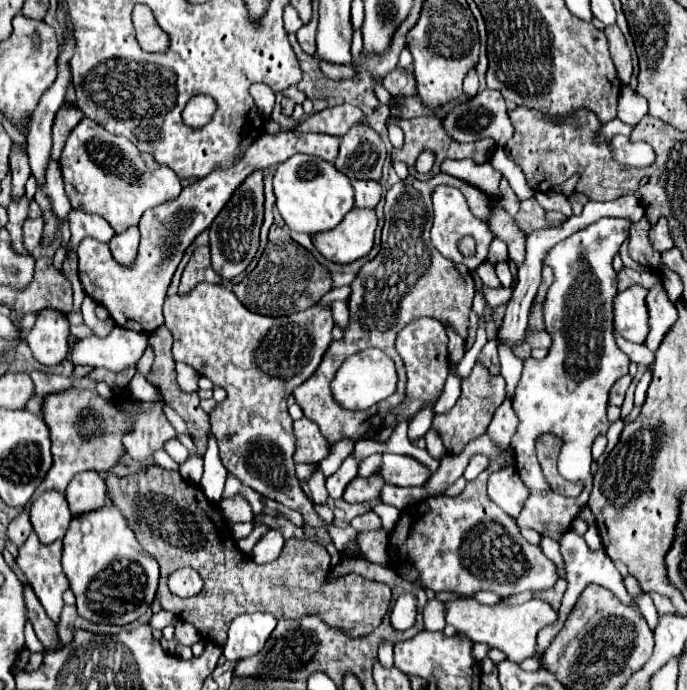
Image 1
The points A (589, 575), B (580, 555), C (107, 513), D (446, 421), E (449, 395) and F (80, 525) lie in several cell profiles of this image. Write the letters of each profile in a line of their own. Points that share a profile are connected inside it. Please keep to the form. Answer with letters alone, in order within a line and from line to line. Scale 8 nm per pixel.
A B
C F
D
E

